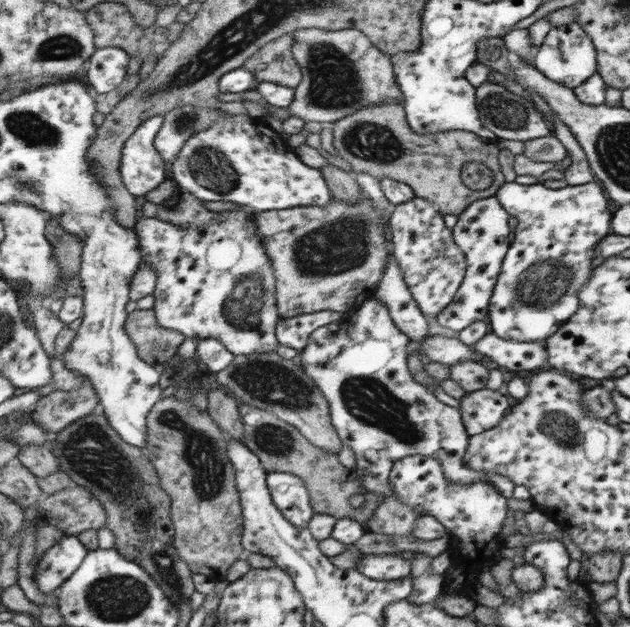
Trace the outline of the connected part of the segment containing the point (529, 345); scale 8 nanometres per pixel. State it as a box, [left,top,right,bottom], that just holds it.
[475,333,548,372]

